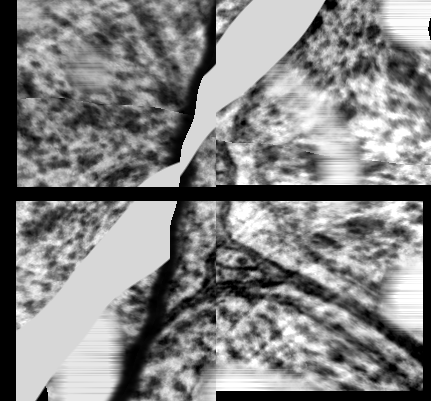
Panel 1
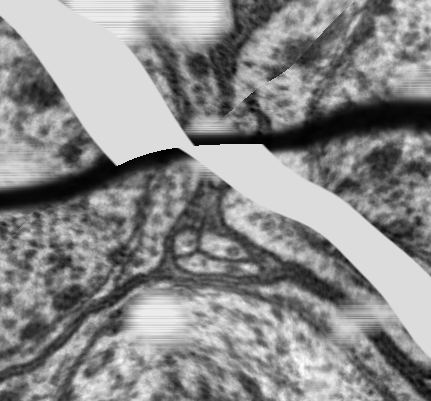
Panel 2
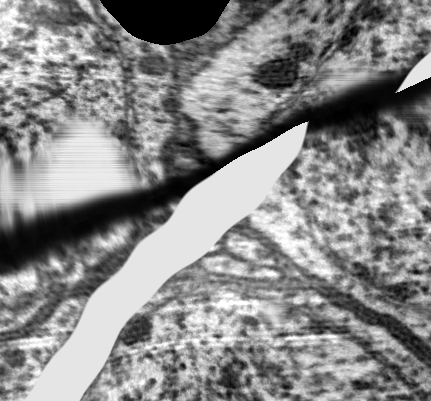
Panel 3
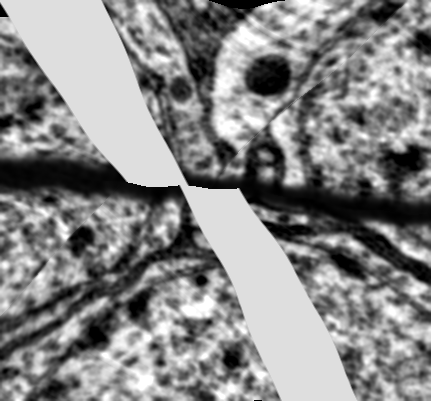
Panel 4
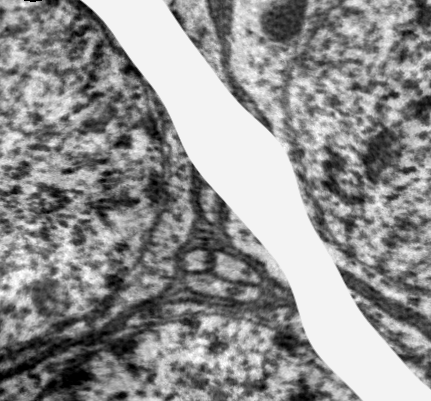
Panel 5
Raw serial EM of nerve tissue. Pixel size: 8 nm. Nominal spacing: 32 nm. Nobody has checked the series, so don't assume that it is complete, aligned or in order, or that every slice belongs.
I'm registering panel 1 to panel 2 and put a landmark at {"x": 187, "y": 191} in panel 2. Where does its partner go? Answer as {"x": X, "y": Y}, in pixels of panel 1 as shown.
{"x": 215, "y": 230}

